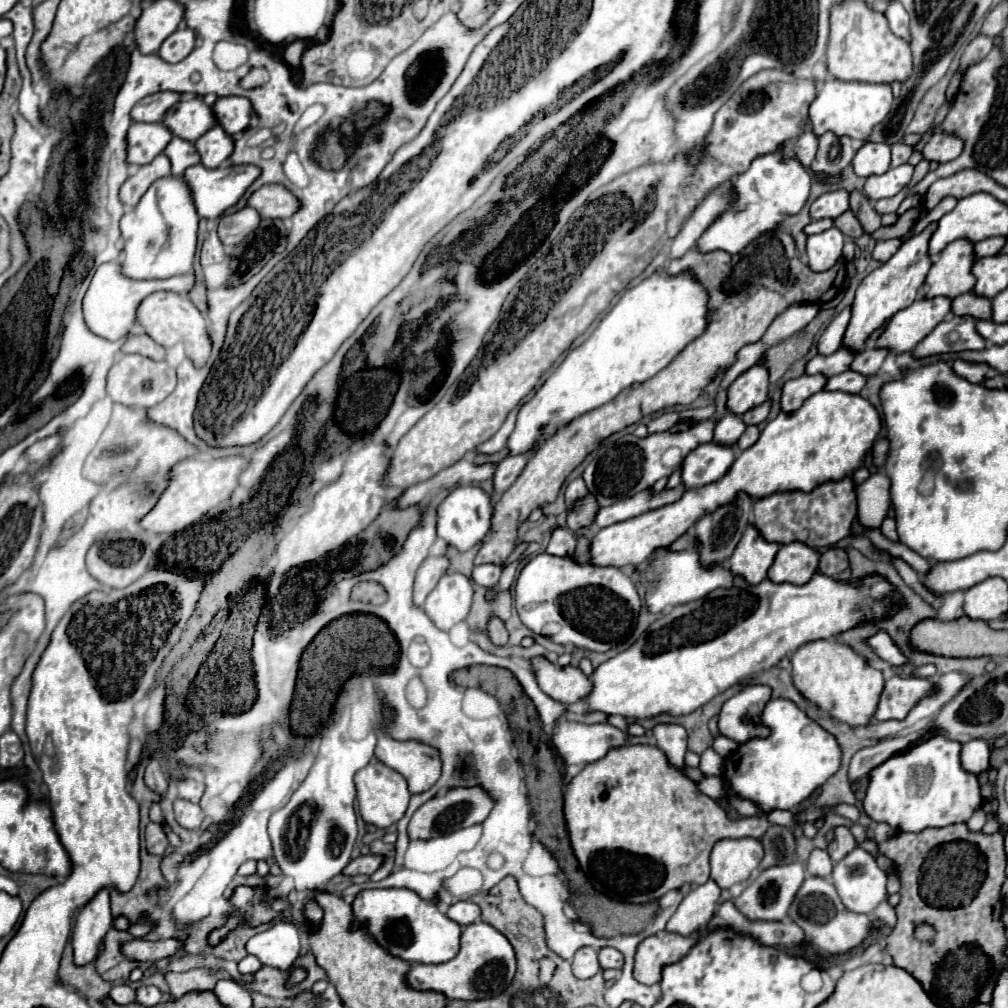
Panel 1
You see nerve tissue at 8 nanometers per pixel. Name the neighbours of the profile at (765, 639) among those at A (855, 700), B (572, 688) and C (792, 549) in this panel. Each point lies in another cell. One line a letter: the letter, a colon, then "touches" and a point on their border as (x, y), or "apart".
A: touches (808, 643)
B: touches (592, 687)
C: touches (791, 582)

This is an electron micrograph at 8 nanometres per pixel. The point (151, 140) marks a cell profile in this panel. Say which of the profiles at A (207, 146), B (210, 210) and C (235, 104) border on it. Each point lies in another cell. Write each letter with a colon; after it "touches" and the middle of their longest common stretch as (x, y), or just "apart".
A: apart
B: apart
C: apart

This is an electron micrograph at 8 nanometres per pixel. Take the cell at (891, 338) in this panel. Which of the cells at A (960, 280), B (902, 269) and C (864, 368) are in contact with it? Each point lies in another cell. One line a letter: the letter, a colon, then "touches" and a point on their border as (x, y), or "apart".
A: touches (936, 297)
B: touches (899, 311)
C: touches (880, 347)

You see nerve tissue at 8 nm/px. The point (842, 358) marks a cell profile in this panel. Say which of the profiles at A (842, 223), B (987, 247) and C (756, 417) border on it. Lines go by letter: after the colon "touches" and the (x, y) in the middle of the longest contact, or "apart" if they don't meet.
A: apart
B: apart
C: apart

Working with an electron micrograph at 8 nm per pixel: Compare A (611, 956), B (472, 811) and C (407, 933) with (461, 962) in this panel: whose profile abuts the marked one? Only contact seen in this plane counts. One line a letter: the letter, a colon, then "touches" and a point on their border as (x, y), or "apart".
A: apart
B: apart
C: touches (448, 959)

